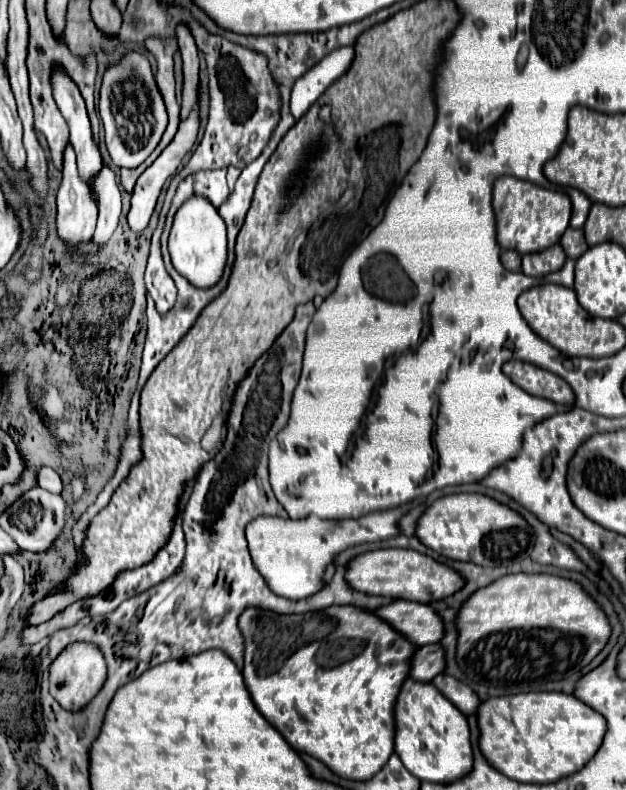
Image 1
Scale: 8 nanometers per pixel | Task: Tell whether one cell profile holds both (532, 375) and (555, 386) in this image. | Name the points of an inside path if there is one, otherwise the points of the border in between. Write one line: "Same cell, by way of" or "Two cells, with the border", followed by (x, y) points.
Same cell, by way of (537, 389)

